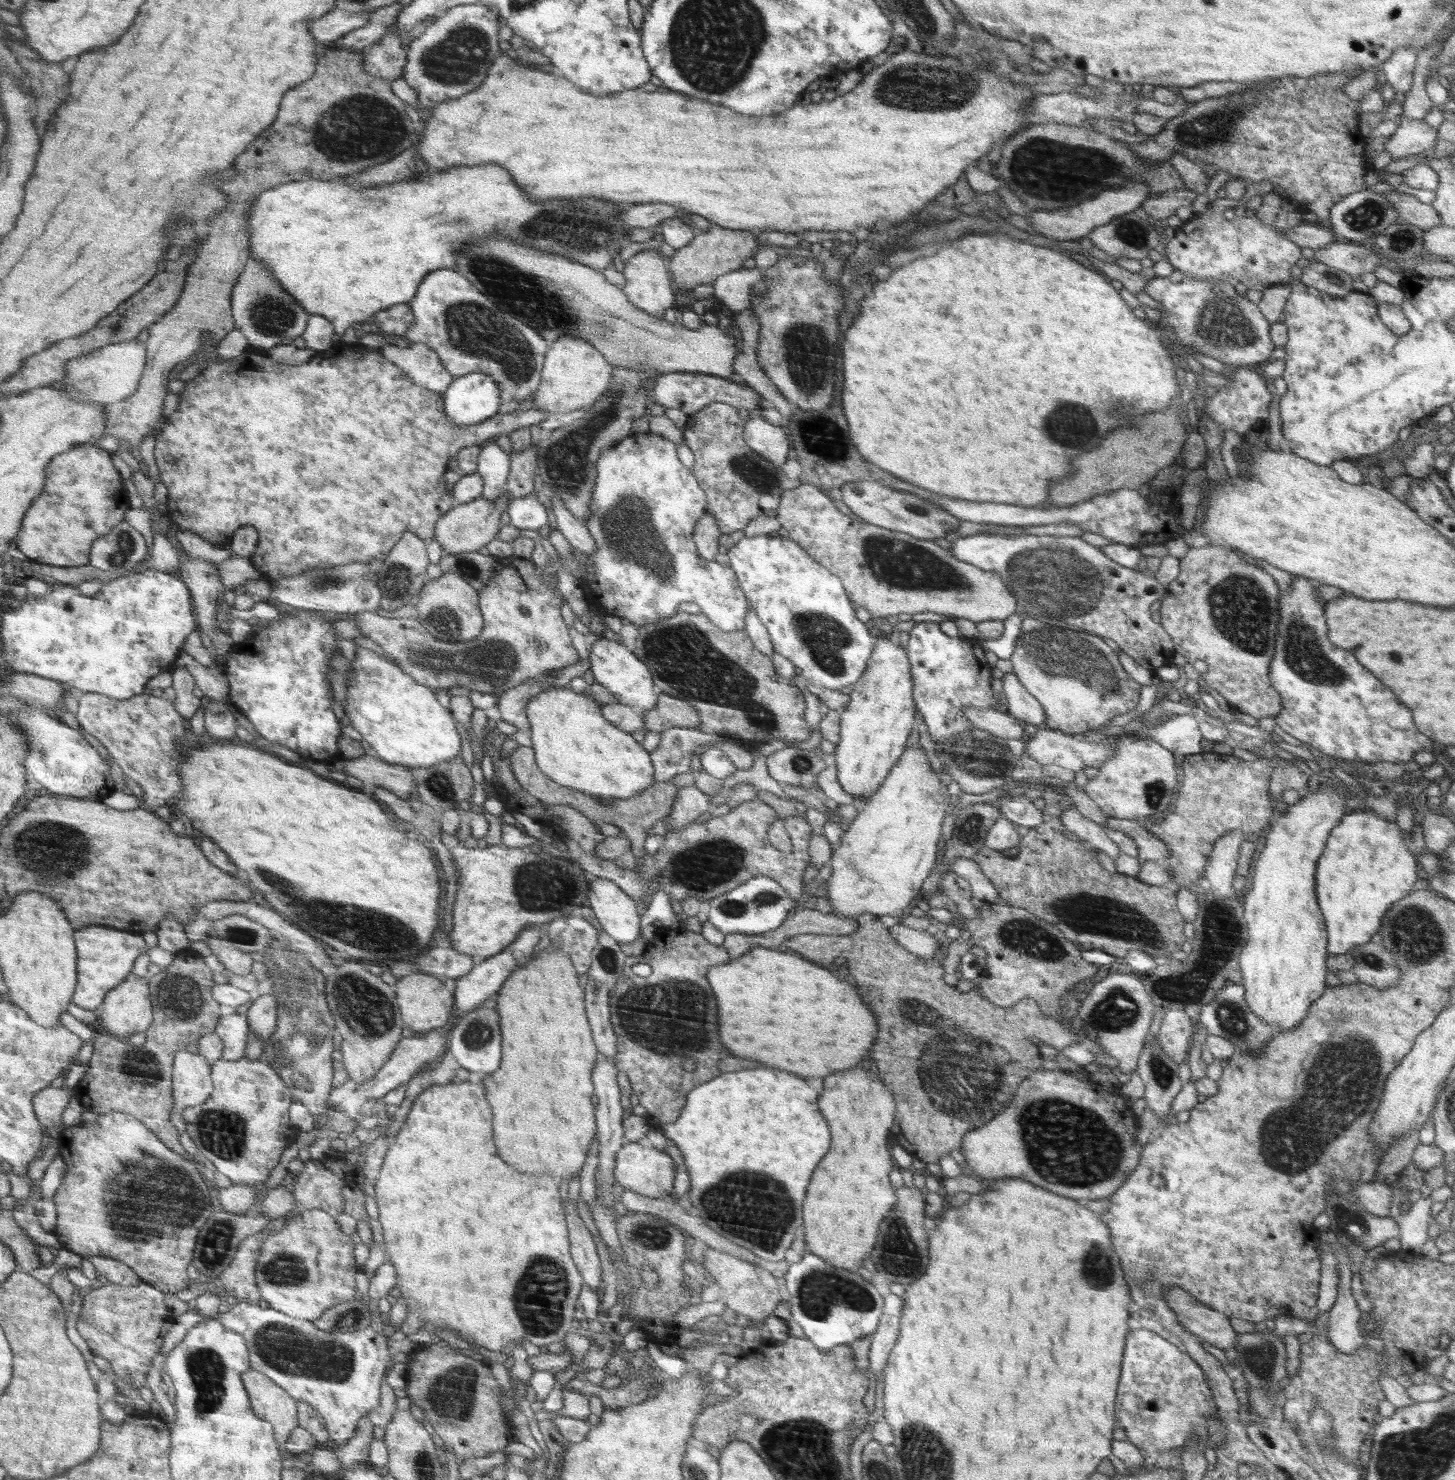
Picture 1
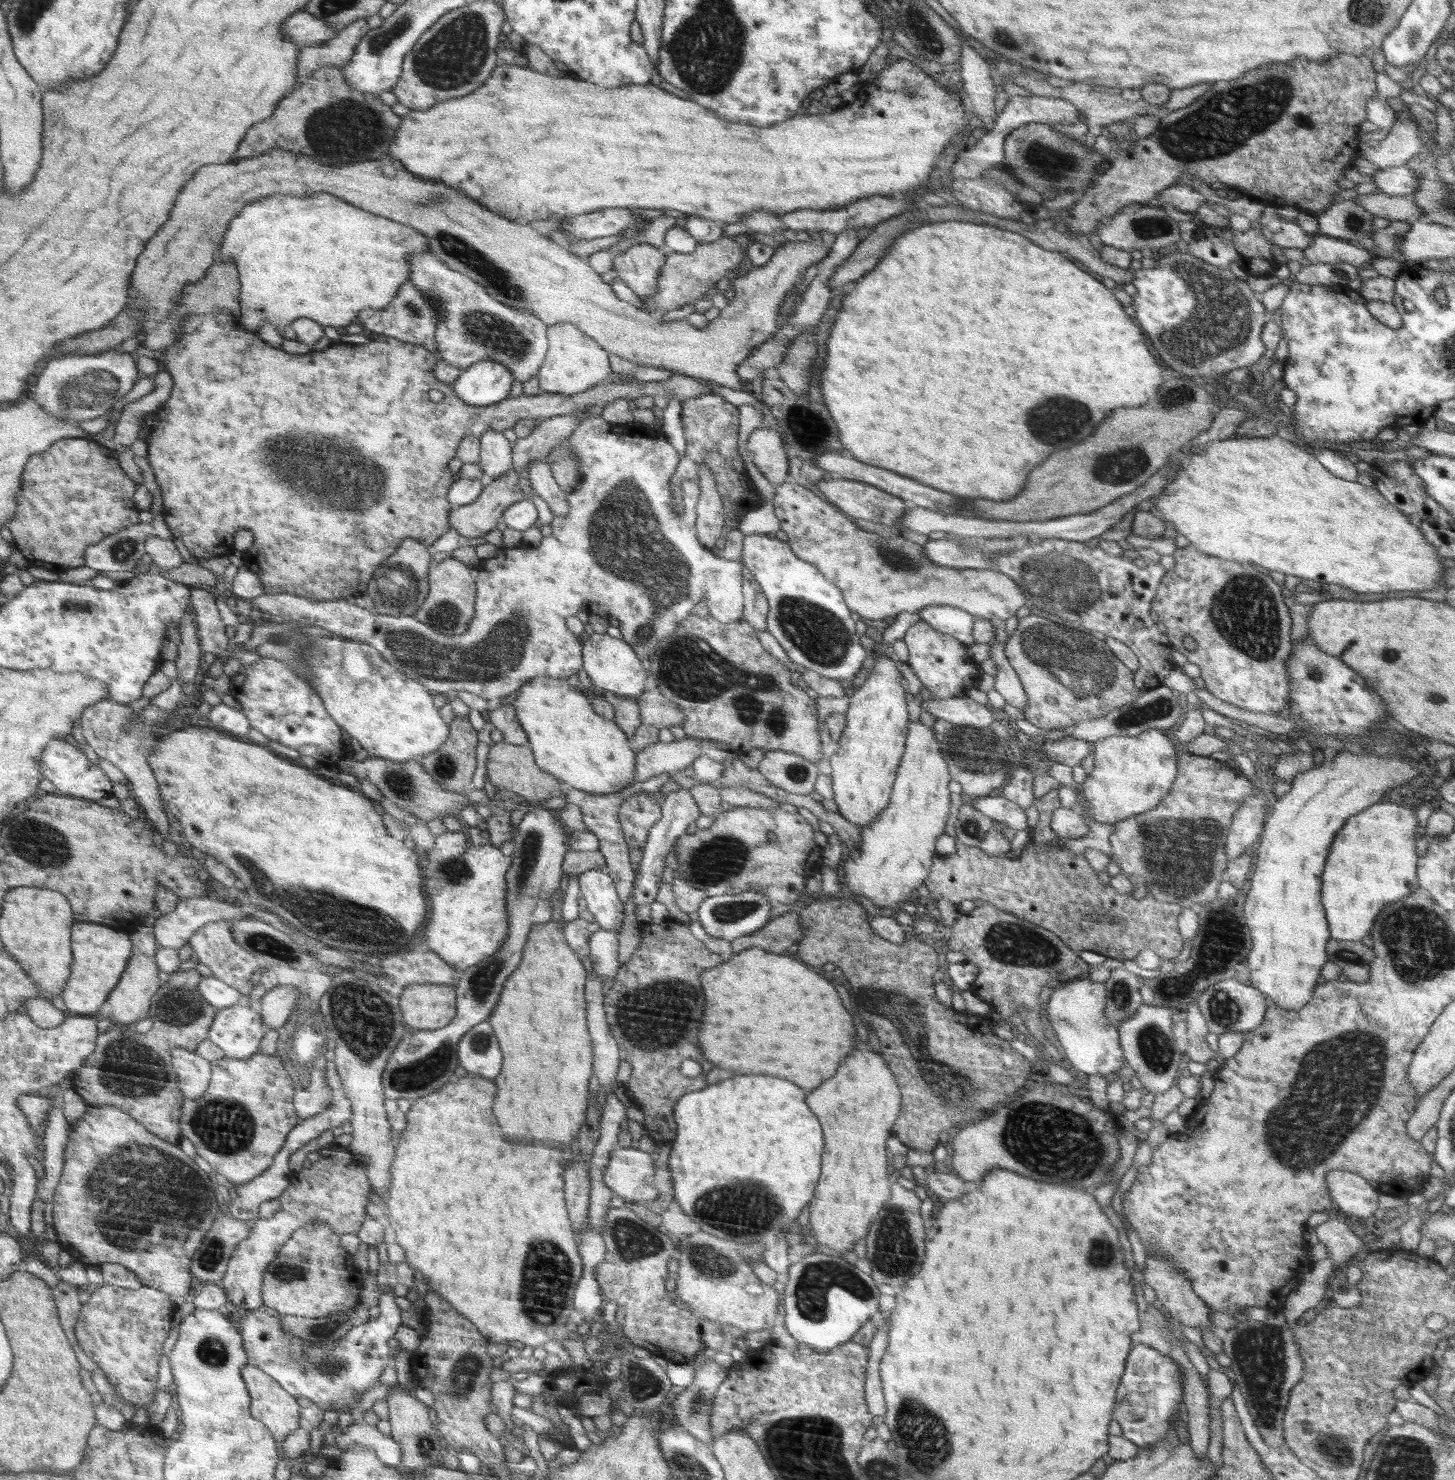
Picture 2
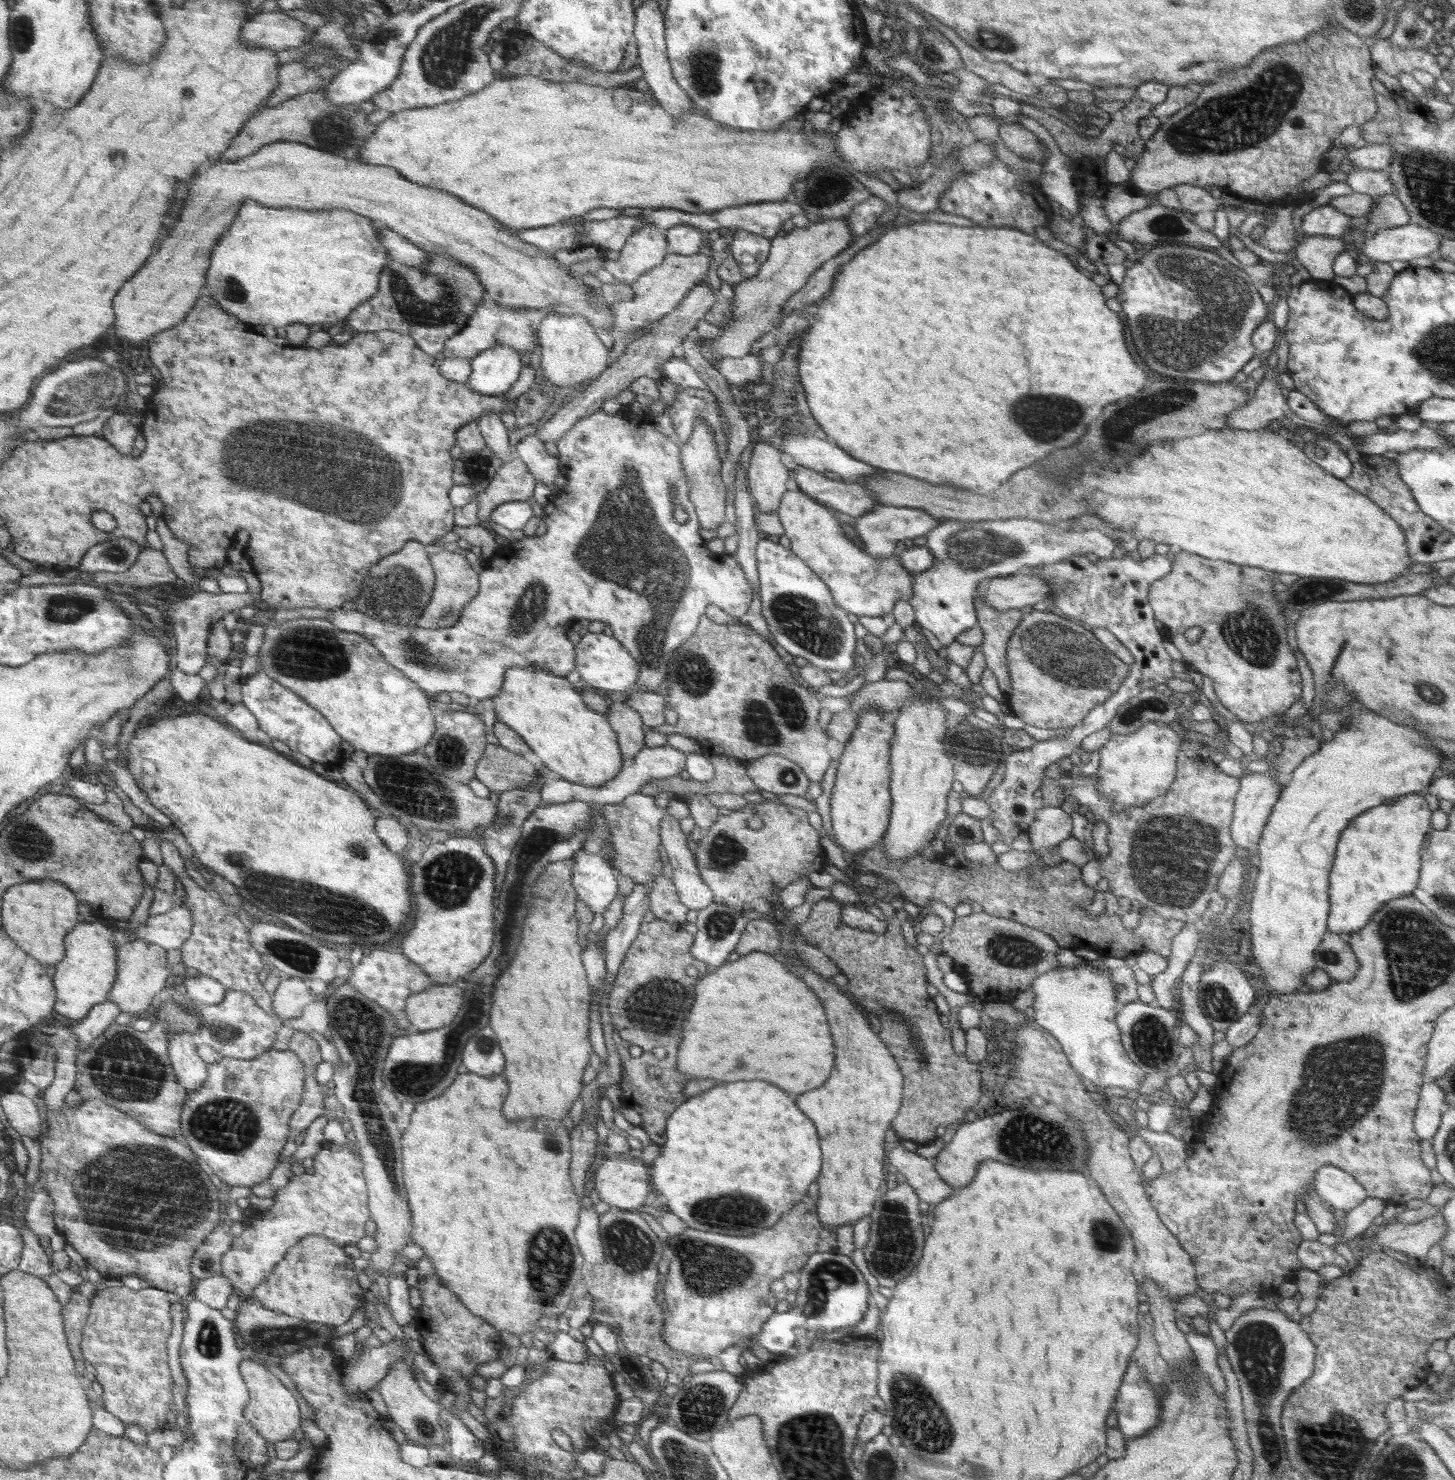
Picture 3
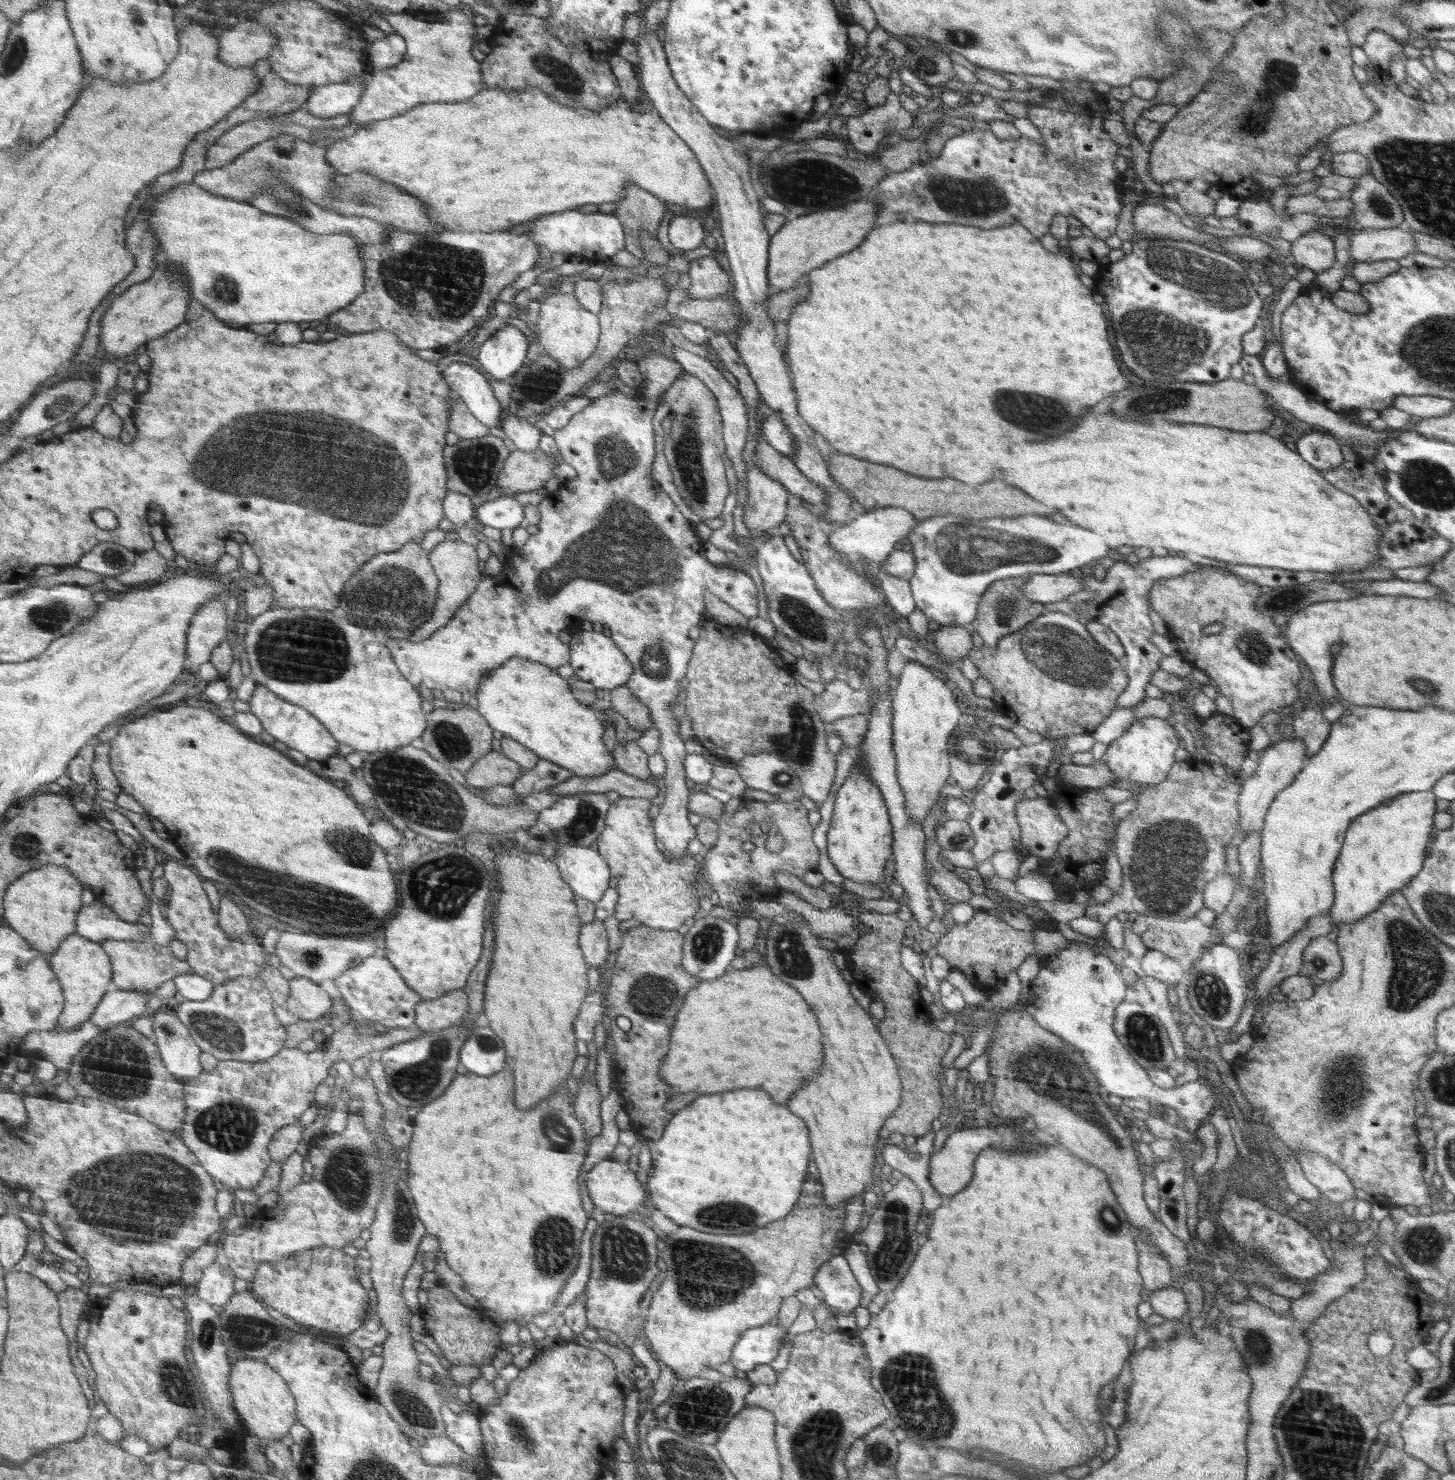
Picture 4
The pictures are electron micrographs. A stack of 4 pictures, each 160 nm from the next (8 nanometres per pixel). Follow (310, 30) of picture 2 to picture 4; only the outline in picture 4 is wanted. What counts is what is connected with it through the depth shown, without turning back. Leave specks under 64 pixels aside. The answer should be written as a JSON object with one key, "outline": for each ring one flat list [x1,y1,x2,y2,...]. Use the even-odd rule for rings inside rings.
{"outline":[[248,20,244,24,236,23,234,26,223,32,219,38,218,60,232,68,239,66,255,66,260,59,264,59,271,53,277,38,271,28,258,25,256,21]]}

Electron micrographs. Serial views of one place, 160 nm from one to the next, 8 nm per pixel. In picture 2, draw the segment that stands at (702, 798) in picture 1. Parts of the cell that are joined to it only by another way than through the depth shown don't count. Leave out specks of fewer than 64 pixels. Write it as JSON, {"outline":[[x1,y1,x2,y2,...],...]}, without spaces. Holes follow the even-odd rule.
{"outline":[[688,789,668,793,660,805,660,820,657,820,650,829,646,845,643,846,644,856,642,856,642,862,640,862,640,878,635,878,634,880,633,899,636,910,642,905,650,905,655,902,659,888,658,881,661,880,665,861,672,849,672,845,676,843,678,837,686,834,686,828,690,824,694,824,701,815,694,797,689,793]]}

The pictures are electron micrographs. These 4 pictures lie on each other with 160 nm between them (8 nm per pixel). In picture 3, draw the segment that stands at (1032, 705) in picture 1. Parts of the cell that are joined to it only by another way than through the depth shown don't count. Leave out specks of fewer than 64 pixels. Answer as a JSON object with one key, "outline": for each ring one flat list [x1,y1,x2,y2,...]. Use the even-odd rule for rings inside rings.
{"outline":[[983,600,979,601,980,604,975,604,975,608,980,608,980,624,977,625,984,633,984,642,980,648,987,668,996,675,1000,690,1007,696,1014,691,1007,664,1007,648,1015,628,1025,614,1020,609,1000,612,989,607]]}

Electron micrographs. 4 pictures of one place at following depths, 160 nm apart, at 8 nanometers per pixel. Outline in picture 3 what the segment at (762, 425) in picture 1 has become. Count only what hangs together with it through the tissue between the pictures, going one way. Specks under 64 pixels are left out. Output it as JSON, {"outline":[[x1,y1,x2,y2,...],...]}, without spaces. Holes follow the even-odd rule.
{"outline":[[770,442,754,443,747,470,749,494,758,505,760,513,777,513,790,478,788,468,780,461,780,450]]}

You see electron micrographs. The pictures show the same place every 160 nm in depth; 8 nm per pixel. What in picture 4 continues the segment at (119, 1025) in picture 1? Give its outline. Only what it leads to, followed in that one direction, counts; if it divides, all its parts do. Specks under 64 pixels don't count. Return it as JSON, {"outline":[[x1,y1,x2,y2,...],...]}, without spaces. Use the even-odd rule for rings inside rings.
{"outline":[[110,939,102,943,112,957,114,964,115,980,113,988,154,995,156,989,160,988,164,982,175,980,181,974,195,972,195,968,188,960,182,960,179,956,176,956,169,945,160,944,154,939,131,941]]}

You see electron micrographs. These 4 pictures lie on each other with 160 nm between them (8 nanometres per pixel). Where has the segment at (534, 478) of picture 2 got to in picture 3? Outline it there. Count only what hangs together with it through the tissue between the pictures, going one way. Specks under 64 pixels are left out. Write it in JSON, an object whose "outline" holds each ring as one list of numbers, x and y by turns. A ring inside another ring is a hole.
{"outline":[[536,433,522,438,514,448,514,456,527,464,536,480,542,480,551,492,559,492,561,488,557,488,553,480,564,472,564,467,558,457,547,453,540,440]]}

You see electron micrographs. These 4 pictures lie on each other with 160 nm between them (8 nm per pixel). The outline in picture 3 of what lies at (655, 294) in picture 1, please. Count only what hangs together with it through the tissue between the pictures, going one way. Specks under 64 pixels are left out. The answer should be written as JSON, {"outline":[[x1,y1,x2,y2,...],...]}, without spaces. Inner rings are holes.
{"outline":[[646,223,627,240,616,261,607,261,602,265,617,281,632,284,658,266,666,258,666,238,654,225]]}

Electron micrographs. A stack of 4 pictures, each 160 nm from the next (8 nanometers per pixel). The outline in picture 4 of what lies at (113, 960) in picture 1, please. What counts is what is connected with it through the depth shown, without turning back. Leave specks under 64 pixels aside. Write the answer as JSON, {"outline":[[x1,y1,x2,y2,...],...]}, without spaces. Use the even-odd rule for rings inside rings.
{"outline":[[74,934,69,936,63,946,51,958,51,965,58,974,67,996,67,1006,60,1017,60,1028,74,1030,87,1023,96,1014,99,1003,113,988,115,969,112,957,103,943,90,940,86,936]]}

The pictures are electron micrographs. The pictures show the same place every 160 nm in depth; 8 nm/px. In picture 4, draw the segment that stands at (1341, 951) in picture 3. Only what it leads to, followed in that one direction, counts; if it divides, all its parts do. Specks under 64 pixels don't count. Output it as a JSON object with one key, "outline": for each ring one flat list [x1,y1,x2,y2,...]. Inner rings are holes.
{"outline":[[1322,935,1313,938,1304,949,1302,959,1304,974,1322,981,1336,980,1343,971,1343,962,1336,941]]}

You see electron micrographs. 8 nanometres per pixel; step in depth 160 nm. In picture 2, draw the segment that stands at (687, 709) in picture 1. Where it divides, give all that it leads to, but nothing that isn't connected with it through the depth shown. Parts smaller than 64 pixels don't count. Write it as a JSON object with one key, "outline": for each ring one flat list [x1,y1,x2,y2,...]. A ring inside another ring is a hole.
{"outline":[[658,688,644,691,636,700,641,724,649,724,661,729,681,725,686,720,683,709,668,700]]}

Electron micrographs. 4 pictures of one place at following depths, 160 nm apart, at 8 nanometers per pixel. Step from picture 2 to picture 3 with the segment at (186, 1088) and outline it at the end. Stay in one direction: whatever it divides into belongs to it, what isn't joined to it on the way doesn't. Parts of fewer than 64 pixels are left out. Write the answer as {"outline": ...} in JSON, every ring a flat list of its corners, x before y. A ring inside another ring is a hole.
{"outline":[[191,1032,172,1033,170,1053,176,1072,190,1091,202,1088,210,1076,207,1060,199,1053,199,1039]]}

